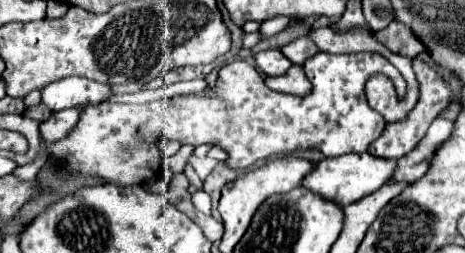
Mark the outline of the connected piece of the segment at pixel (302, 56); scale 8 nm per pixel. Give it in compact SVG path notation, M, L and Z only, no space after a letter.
M302 36L302 38L298 38L298 40L294 40L294 42L286 44L286 46L282 46L282 52L286 54L286 58L292 64L302 66L306 58L310 58L310 56L314 56L318 52L318 48L314 46L314 42L308 36Z

